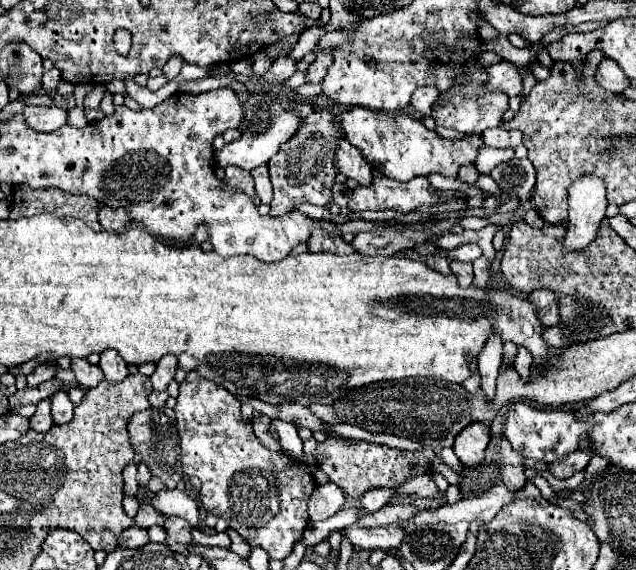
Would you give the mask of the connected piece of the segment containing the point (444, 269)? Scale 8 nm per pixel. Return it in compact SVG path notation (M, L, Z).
M427 257L425 259L425 263L431 267L431 269L435 269L435 271L439 271L441 275L451 275L451 267L449 267L449 261L445 259L445 257Z

